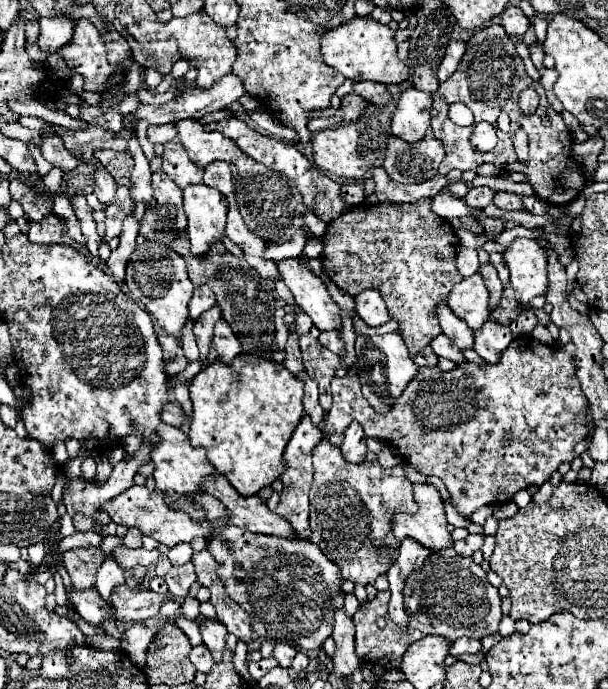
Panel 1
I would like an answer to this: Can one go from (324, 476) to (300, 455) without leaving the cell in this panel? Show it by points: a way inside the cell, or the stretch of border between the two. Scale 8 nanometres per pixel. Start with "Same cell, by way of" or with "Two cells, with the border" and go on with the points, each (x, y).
Two cells, with the border (310, 541), (312, 530), (310, 529), (310, 500), (308, 495), (314, 480), (312, 455), (315, 446), (325, 436)

